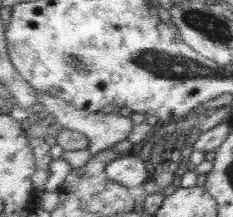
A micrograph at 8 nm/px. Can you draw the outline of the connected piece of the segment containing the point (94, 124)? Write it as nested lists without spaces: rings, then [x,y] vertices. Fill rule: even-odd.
[[[35,89],[35,92],[37,92],[37,98],[39,98],[39,104],[43,104],[44,114],[53,116],[56,122],[64,128],[69,128],[69,130],[75,130],[75,132],[81,132],[81,134],[87,135],[90,146],[88,150],[92,154],[111,149],[111,147],[115,146],[120,140],[125,140],[127,136],[131,134],[131,130],[133,130],[133,122],[130,117],[119,115],[119,113],[81,110],[75,107],[75,105],[65,101],[65,99],[49,92],[39,89]]]

